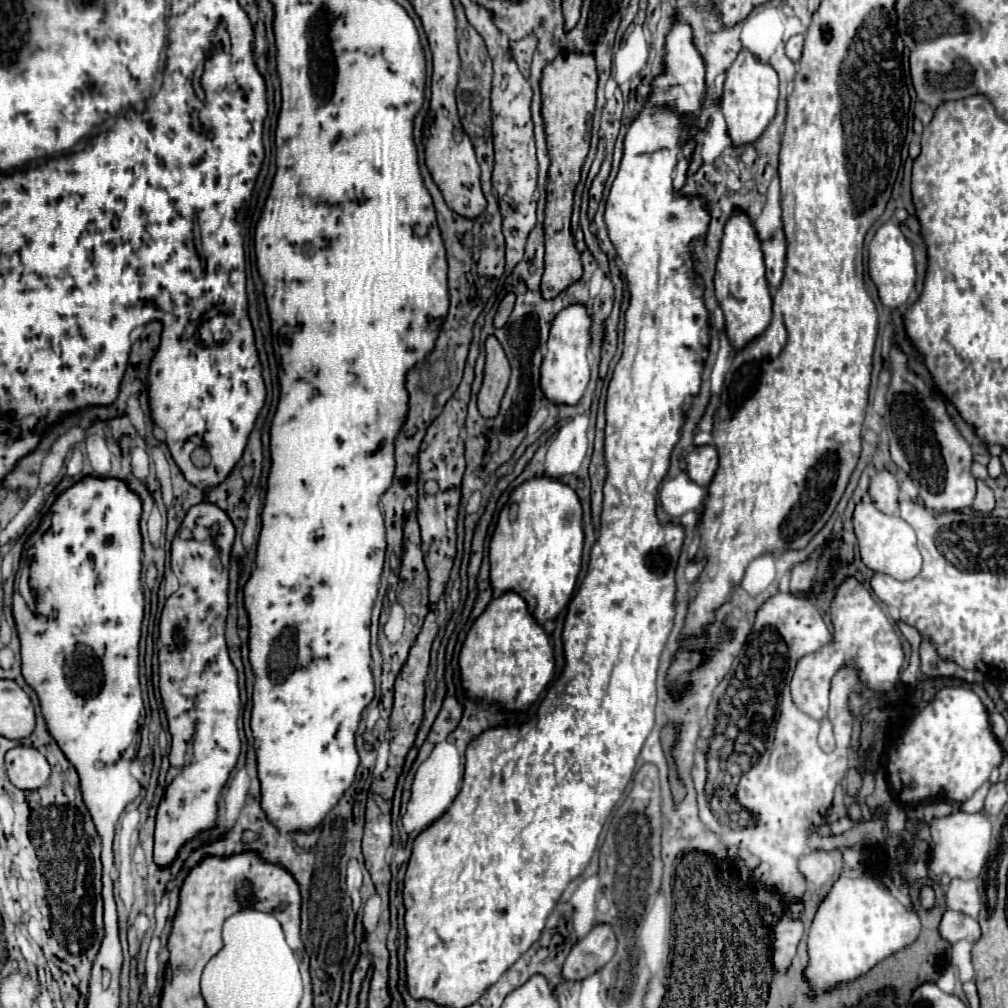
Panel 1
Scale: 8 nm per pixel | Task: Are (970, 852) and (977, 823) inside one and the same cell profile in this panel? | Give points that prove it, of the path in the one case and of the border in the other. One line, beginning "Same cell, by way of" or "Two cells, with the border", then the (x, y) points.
Same cell, by way of (974, 838)

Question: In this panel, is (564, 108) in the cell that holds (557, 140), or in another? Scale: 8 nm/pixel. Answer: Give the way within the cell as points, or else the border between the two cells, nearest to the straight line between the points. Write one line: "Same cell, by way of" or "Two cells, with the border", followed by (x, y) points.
Same cell, by way of (558, 121)

